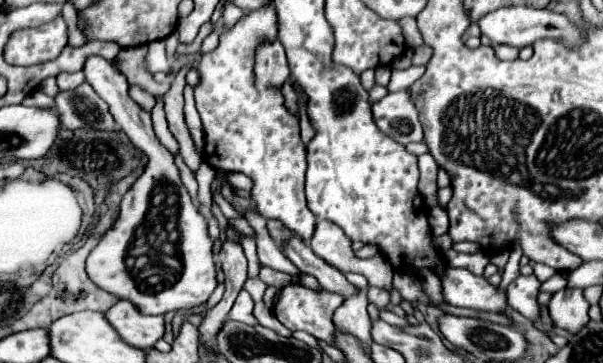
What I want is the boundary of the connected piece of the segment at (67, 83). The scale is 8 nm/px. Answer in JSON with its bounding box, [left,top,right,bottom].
[56,70,85,91]

